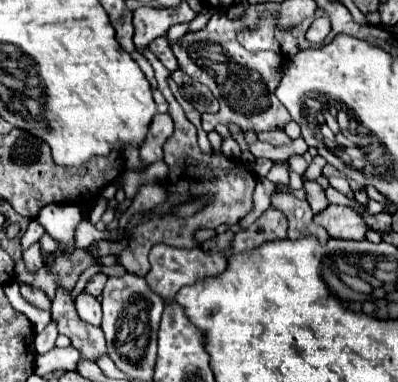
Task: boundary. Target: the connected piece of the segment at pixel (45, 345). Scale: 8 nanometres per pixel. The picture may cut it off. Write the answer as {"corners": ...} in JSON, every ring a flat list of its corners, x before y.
{"corners":[[51,319,45,329,37,333,34,339,35,351,37,354,45,354,55,347,59,333,55,321]]}

